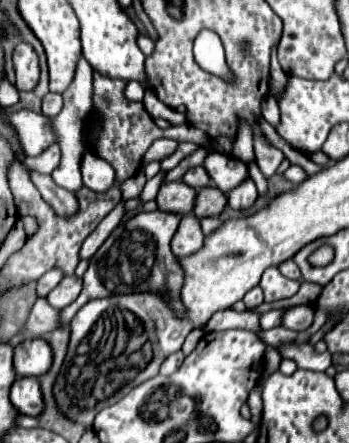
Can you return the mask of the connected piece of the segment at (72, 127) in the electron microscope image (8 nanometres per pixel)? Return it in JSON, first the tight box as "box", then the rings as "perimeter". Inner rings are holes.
{"box":[49,57,93,191],"perimeter":[[[81,57],[79,65],[77,65],[77,73],[73,83],[69,85],[69,89],[63,93],[63,109],[59,115],[49,117],[49,127],[53,129],[55,141],[61,147],[61,165],[51,173],[53,181],[67,189],[67,191],[77,191],[83,187],[81,183],[81,159],[85,153],[85,119],[89,117],[89,113],[93,111],[93,69],[91,65]]]}

